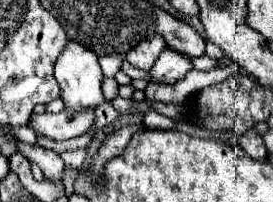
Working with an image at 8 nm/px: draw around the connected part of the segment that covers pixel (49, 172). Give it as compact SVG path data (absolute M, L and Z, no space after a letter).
M18 141L16 147L18 147L18 151L20 151L24 157L28 157L28 159L32 159L32 161L36 161L36 163L40 165L44 177L54 179L54 181L56 181L56 179L62 179L64 163L62 163L62 159L60 159L58 153L46 151L46 149L42 149L42 147L28 145L28 143L22 143L22 141Z

